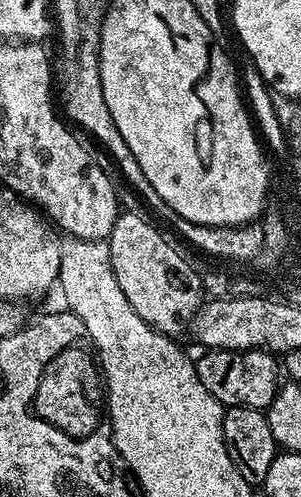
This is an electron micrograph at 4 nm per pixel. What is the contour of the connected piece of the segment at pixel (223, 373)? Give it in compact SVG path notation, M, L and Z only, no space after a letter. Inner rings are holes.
M253 348L247 352L224 352L221 350L206 350L201 353L202 357L197 357L194 369L200 378L201 385L204 390L208 390L208 394L212 394L212 398L216 398L226 408L235 408L236 406L248 406L249 408L261 408L263 410L269 408L274 401L275 394L278 393L280 387L280 379L278 380L278 372L280 376L280 364L278 364L273 355L269 352L261 352Z

